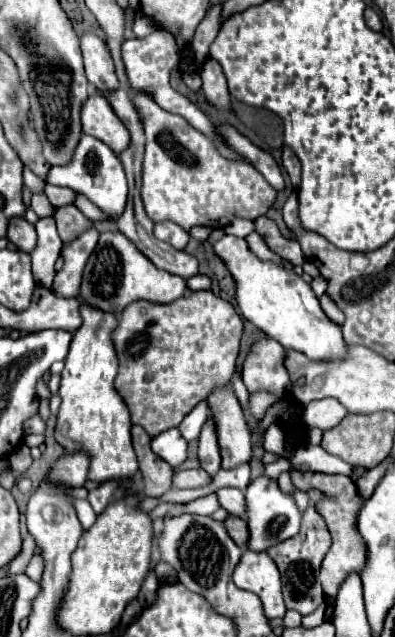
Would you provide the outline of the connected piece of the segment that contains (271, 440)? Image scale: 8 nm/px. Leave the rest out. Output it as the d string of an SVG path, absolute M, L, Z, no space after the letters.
M278 421L273 422L265 433L263 447L266 452L275 453L281 457L287 454L285 445L285 430Z

